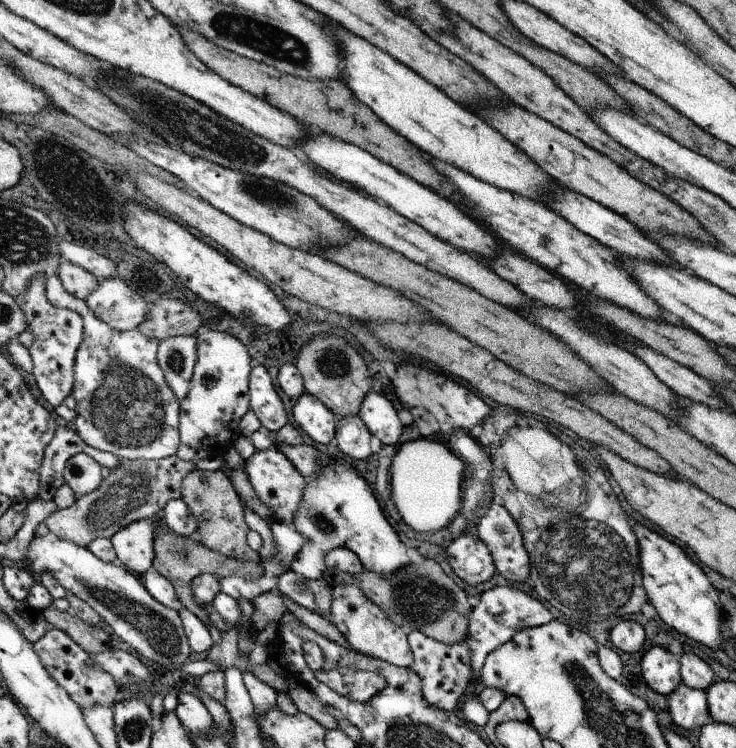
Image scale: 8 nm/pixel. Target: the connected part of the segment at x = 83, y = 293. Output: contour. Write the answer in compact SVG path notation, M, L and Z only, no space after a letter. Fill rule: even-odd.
M62 262L57 275L59 276L62 286L78 299L86 300L98 286L98 278L72 262Z

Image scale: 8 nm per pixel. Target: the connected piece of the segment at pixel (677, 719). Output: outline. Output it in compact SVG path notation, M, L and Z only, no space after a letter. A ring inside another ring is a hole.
M680 683L674 692L670 692L667 700L672 724L682 730L692 732L713 721L705 691Z

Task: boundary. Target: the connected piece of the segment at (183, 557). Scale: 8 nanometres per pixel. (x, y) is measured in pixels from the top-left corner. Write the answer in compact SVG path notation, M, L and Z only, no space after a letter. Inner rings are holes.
M161 524L158 534L154 536L154 550L157 555L154 558L154 568L157 569L162 576L167 577L177 590L177 596L184 602L184 606L190 609L206 626L212 626L209 614L204 608L200 608L194 600L194 594L192 594L192 580L196 576L208 573L216 574L220 578L226 578L227 576L238 576L238 578L246 578L246 580L252 580L258 582L264 575L264 568L261 565L260 559L253 561L234 560L229 556L218 554L214 550L210 550L207 546L201 543L196 537L180 536L174 534L172 530L166 528Z

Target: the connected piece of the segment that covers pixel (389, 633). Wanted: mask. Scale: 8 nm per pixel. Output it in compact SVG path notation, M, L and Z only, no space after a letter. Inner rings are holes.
M330 581L329 585L333 596L330 608L331 621L340 634L346 638L346 644L350 644L350 648L360 654L409 668L413 661L413 654L407 640L408 632L400 626L396 626L358 586L353 584L334 585Z

